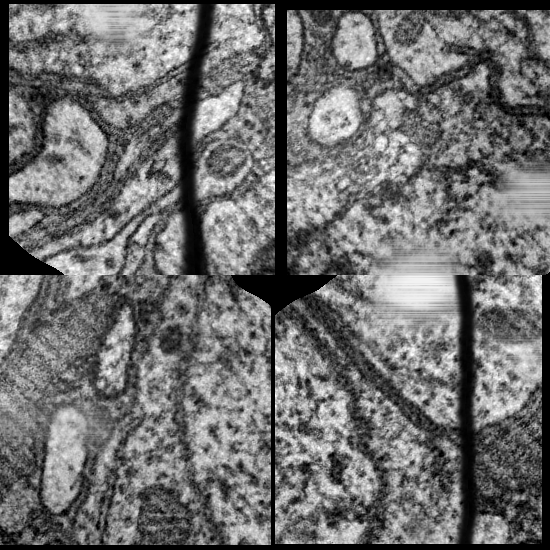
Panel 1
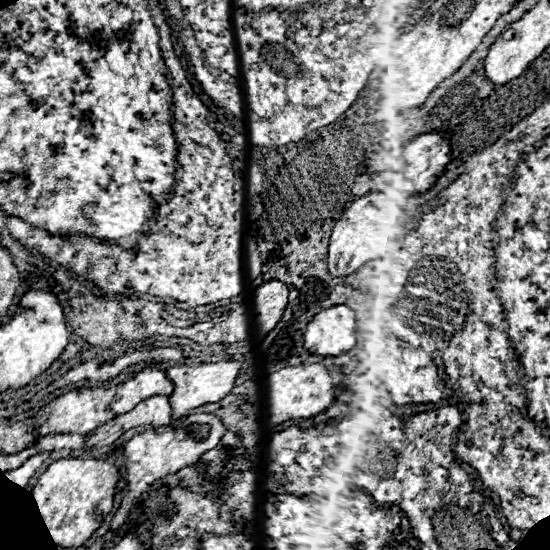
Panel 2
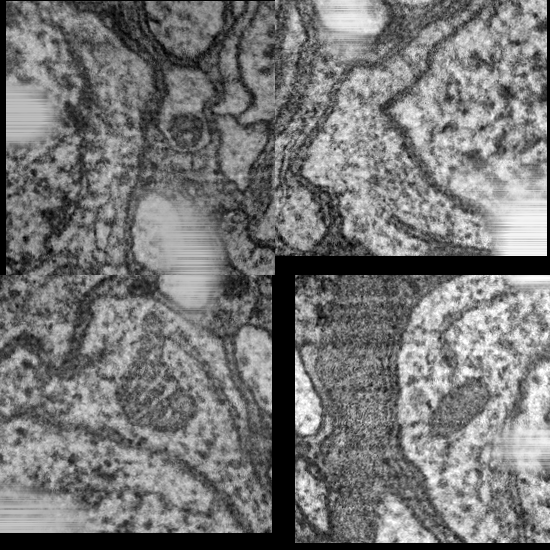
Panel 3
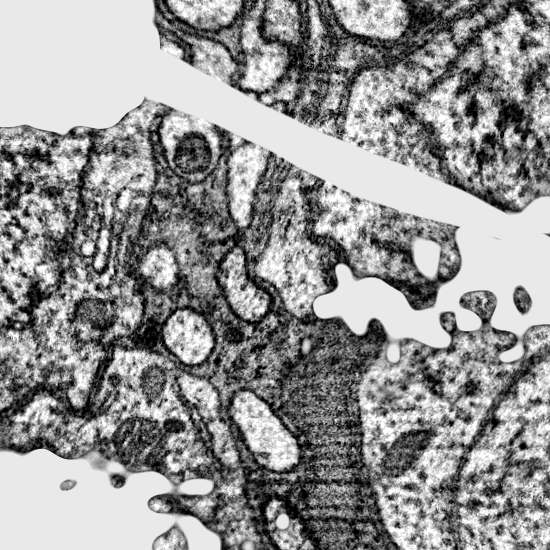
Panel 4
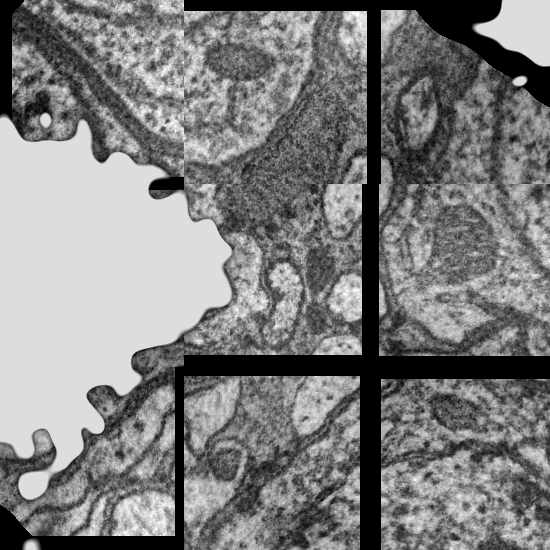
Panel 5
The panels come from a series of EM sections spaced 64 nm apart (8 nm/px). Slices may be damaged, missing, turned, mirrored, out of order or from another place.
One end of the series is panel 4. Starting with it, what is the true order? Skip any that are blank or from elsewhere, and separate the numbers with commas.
4, 1, 3, 5, 2

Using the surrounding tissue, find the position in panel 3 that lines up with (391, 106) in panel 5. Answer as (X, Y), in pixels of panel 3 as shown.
(326, 470)

